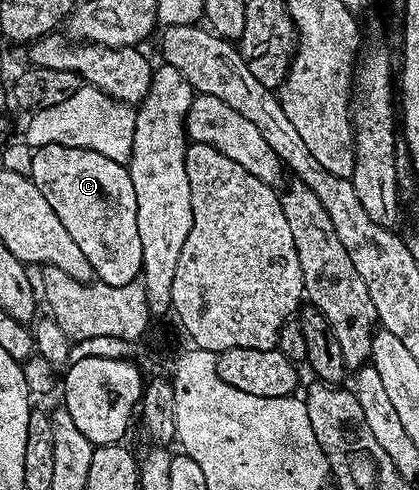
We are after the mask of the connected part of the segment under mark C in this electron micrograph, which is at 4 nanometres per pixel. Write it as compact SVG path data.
M60 144L39 146L32 156L32 168L28 177L44 192L44 200L52 204L52 212L60 216L60 224L68 228L68 236L76 240L84 260L92 264L97 281L109 286L126 285L135 281L142 273L140 237L136 226L136 193L126 166L100 156L84 148L68 148Z

